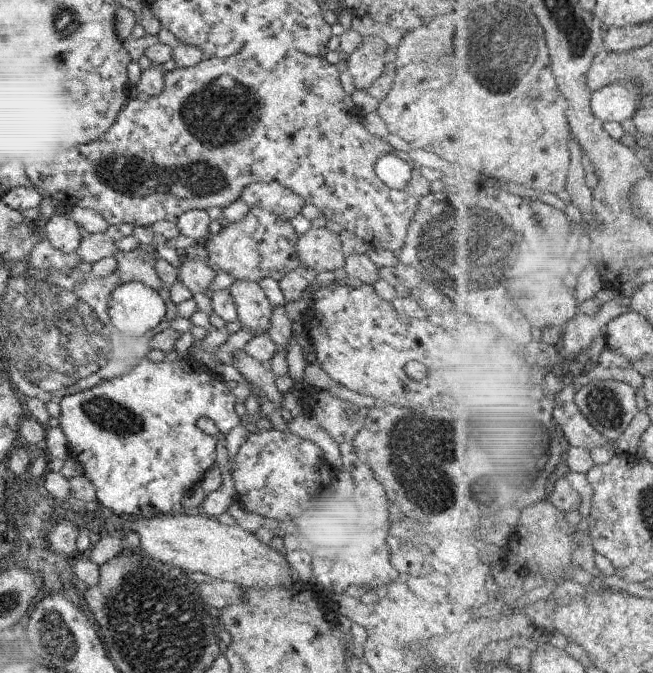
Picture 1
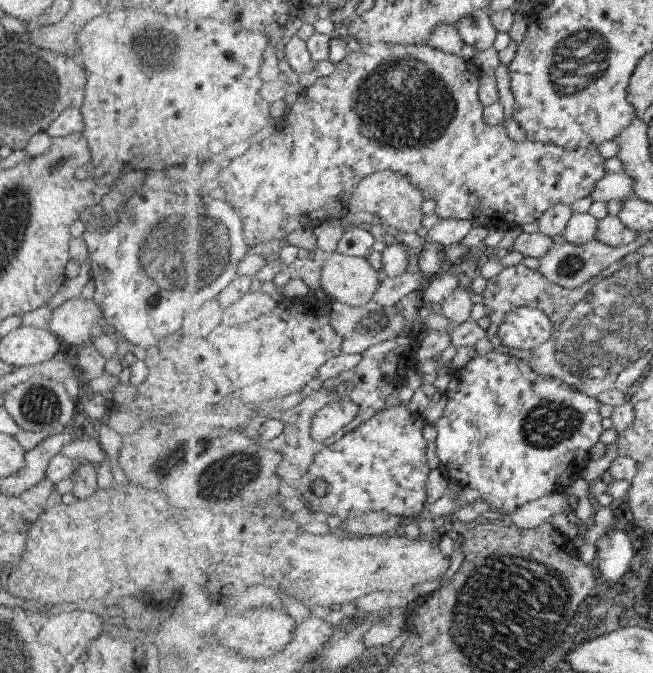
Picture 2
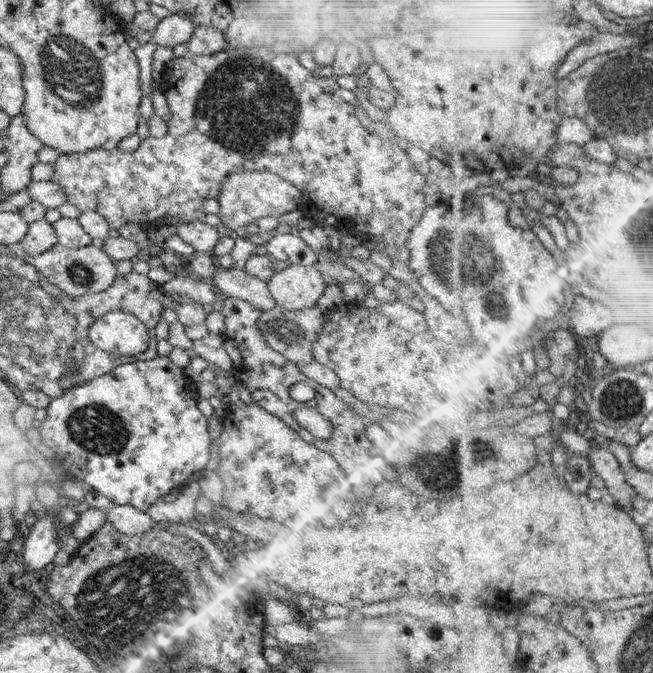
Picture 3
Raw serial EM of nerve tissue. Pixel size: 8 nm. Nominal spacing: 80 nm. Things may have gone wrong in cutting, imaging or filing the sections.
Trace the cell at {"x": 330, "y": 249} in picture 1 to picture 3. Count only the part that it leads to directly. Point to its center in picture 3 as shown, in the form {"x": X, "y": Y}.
{"x": 297, "y": 288}

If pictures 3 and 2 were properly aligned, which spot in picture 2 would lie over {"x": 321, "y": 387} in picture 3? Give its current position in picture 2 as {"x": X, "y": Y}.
{"x": 326, "y": 382}

